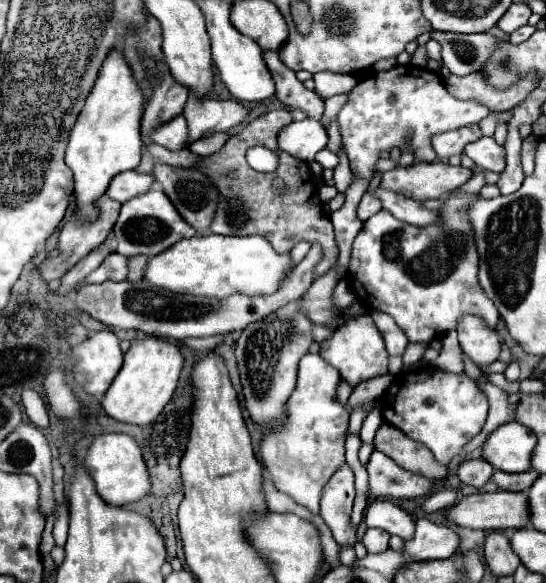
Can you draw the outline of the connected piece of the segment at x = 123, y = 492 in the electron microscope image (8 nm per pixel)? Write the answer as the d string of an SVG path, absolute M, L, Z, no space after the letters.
M98 434L88 446L82 466L92 476L98 496L112 506L132 504L150 492L150 476L148 468L144 466L142 452L128 434Z

